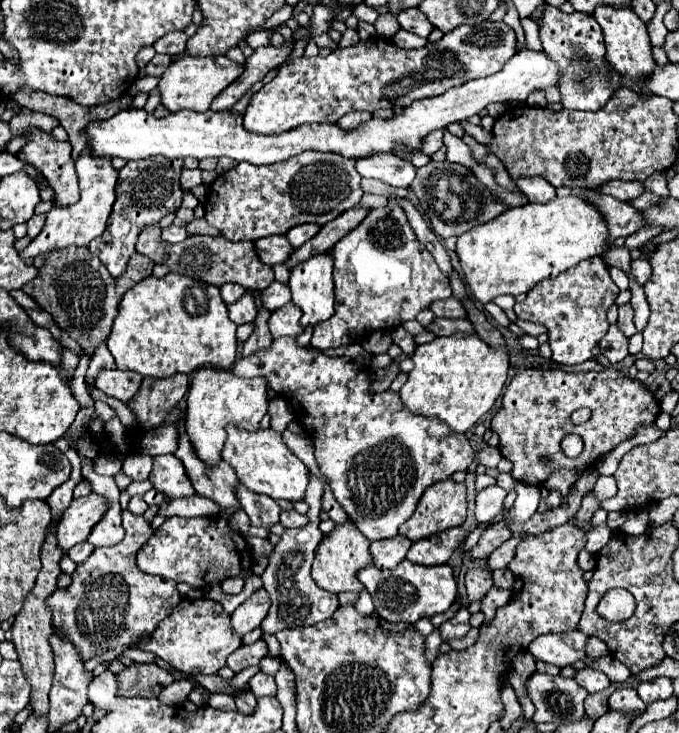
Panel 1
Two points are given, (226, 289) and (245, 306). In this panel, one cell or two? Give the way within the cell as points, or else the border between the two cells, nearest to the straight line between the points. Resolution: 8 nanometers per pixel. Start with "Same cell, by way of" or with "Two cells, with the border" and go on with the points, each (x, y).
Two cells, with the border (227, 305), (232, 304), (233, 302), (236, 302), (236, 299), (241, 298), (246, 289)

